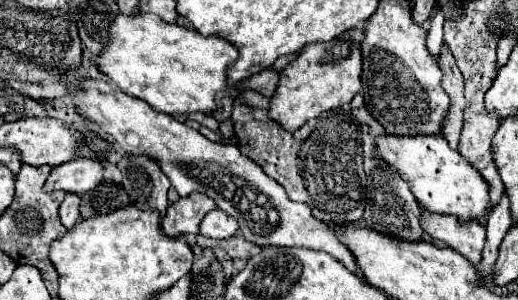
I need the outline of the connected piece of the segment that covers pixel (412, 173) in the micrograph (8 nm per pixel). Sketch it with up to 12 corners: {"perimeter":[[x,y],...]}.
{"perimeter":[[439,135],[375,139],[423,209],[461,225],[491,207],[483,175]]}

